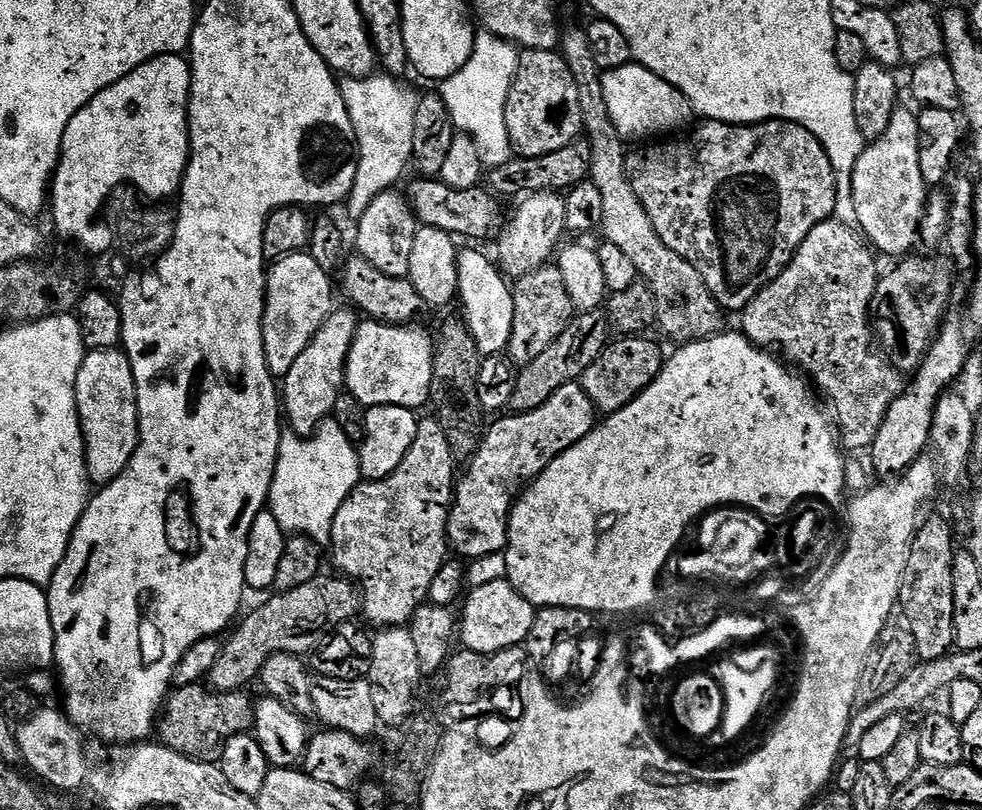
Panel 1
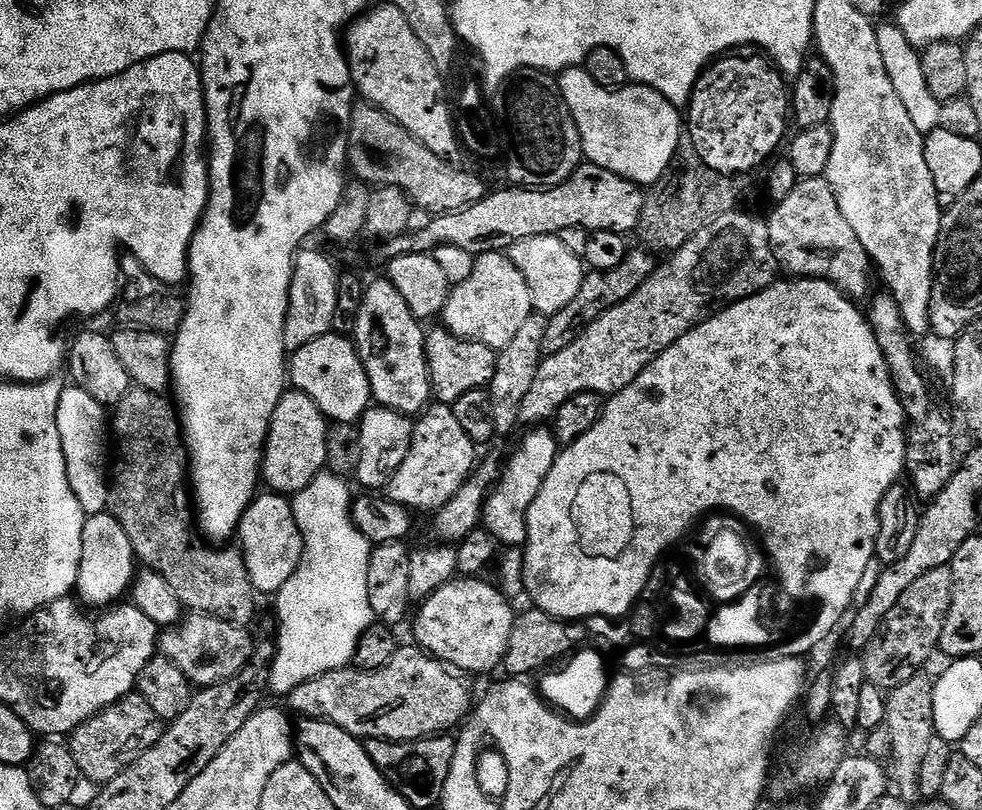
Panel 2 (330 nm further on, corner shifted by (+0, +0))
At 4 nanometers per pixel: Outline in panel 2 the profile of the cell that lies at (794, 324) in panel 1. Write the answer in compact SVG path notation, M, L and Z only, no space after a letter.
M815 176L800 180L794 190L790 190L790 194L786 194L786 198L775 207L767 221L770 246L777 265L783 271L785 268L789 277L825 280L845 296L857 302L863 301L869 295L872 276L874 280L874 265L862 242L858 242L850 222L842 218L842 210L838 210L838 198L834 198L834 190L828 179Z

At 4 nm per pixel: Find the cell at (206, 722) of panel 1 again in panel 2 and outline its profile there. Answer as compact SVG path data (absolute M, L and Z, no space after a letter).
M138 694L123 696L116 704L111 704L70 733L70 747L81 777L85 781L93 780L96 786L103 785L110 774L127 768L139 756L146 754L146 750L162 738L165 727L165 721L154 714L146 698Z

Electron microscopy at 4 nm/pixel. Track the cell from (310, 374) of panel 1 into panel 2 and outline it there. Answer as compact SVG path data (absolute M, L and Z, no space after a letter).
M295 390L285 391L284 397L278 402L274 410L274 418L268 427L268 437L264 443L264 455L262 457L262 480L268 483L267 487L281 496L289 498L296 493L306 490L315 476L319 476L326 468L326 438L328 437L329 421L314 406L314 402L306 394Z

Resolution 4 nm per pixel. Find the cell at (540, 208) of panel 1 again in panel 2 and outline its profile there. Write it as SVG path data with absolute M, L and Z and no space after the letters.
M493 250L475 257L470 278L449 291L442 324L464 340L473 340L499 350L510 346L518 329L533 314L530 286L526 286L522 270L518 270L518 266L514 266L514 262L503 251Z

